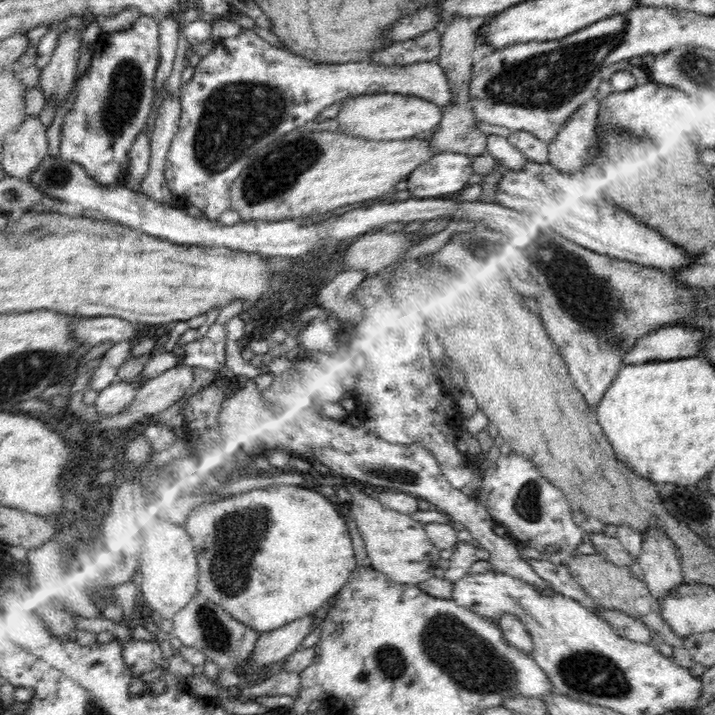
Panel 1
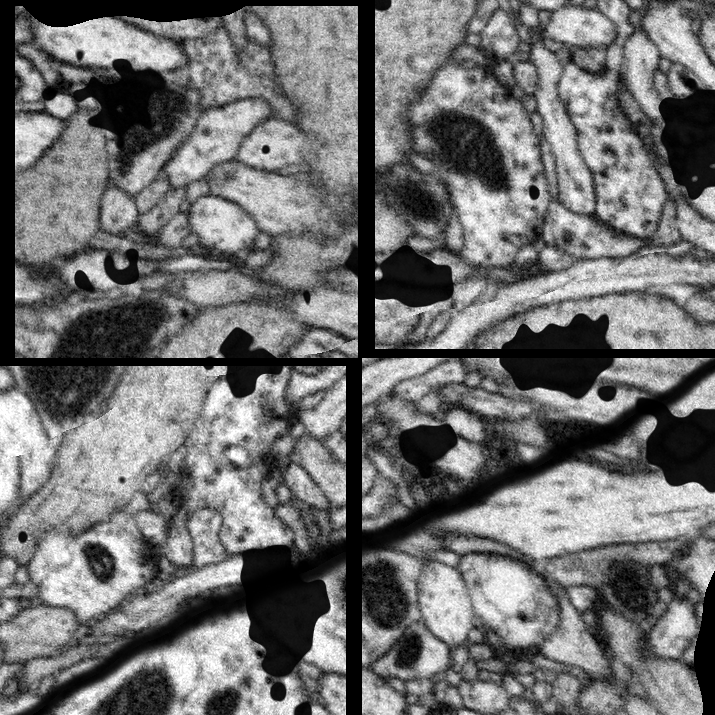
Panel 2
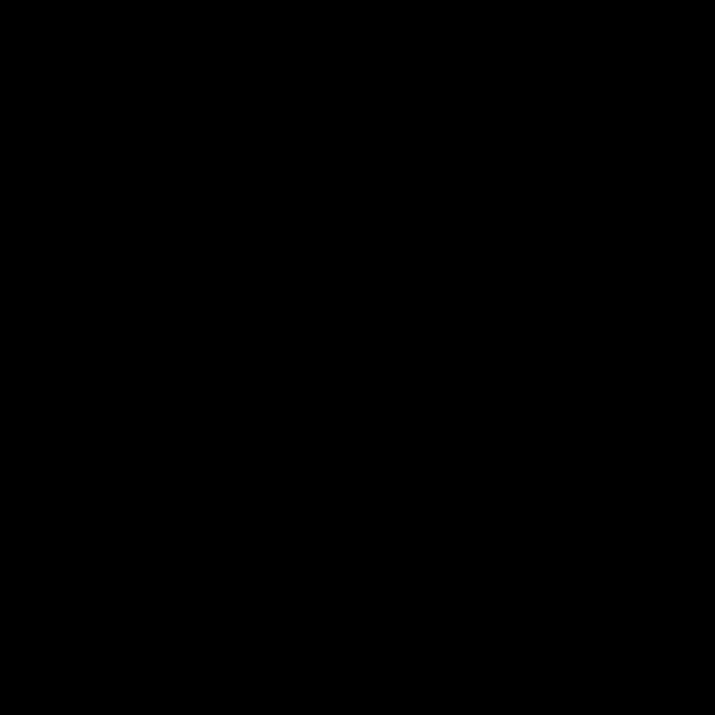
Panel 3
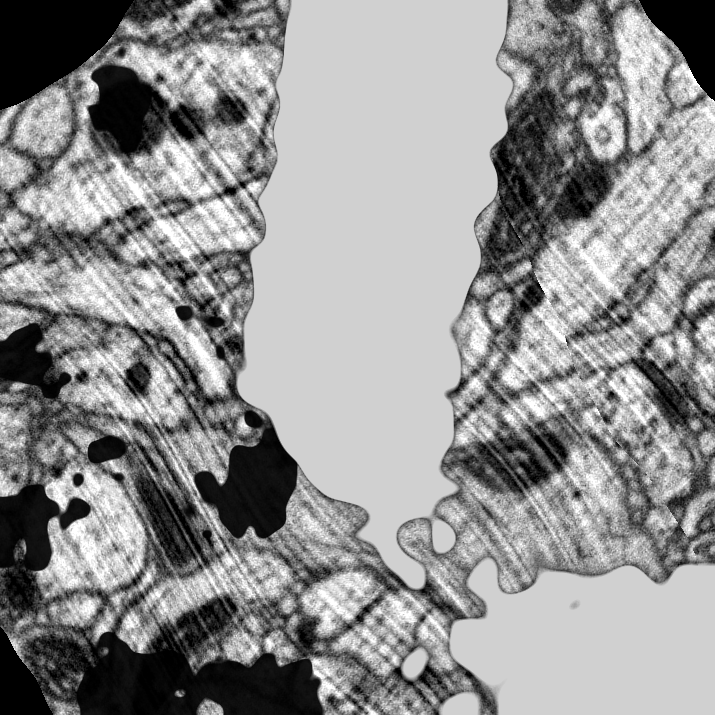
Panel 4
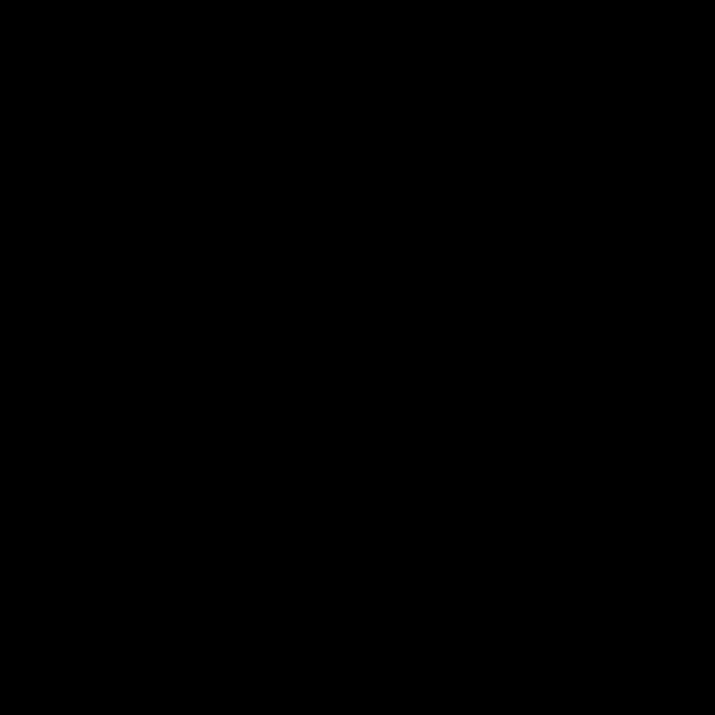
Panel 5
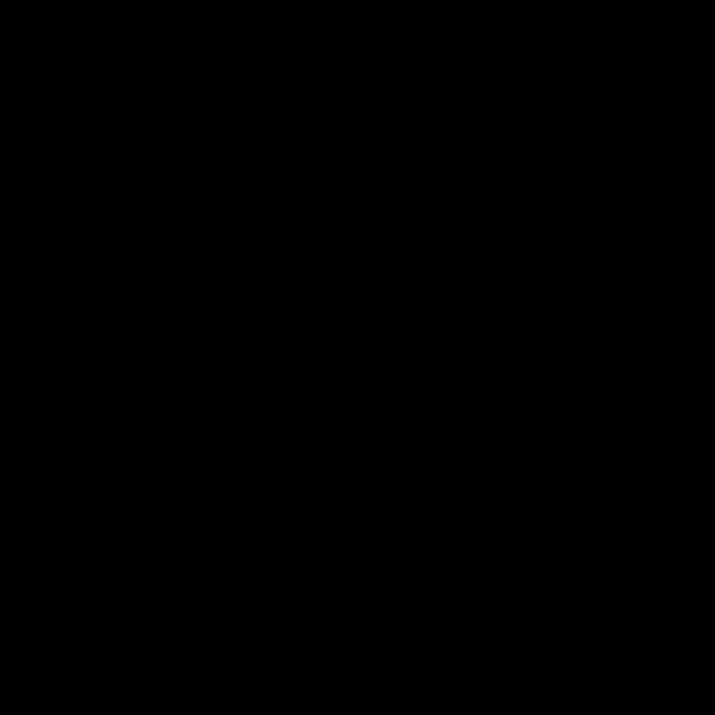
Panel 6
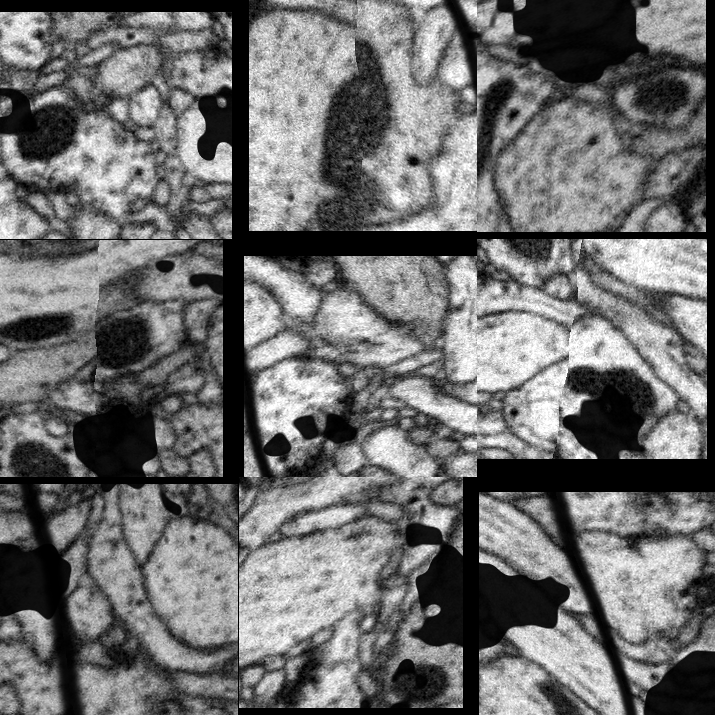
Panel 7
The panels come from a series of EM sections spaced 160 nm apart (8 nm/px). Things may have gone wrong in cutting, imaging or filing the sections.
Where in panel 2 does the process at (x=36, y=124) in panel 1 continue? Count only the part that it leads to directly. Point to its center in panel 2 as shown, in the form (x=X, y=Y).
(x=696, y=229)

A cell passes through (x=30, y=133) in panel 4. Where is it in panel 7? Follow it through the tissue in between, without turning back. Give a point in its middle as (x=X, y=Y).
(x=675, y=446)

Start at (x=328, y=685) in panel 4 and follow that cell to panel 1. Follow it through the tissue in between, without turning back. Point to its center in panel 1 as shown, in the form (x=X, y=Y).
(x=247, y=92)

